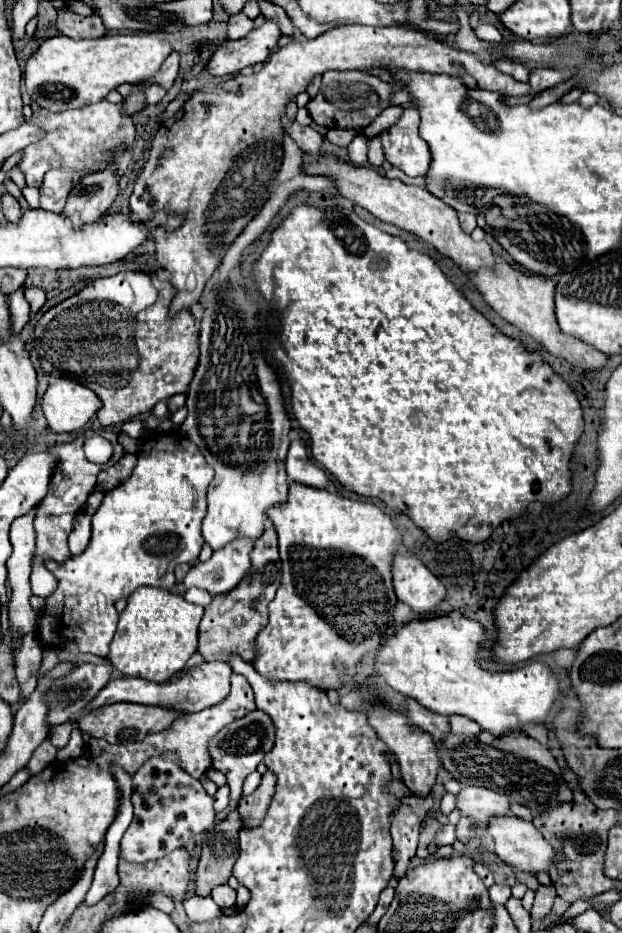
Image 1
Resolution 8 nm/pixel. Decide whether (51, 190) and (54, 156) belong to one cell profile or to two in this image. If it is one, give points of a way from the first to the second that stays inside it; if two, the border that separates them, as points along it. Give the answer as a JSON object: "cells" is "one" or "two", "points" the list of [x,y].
{"cells":"two","points":[[39,188],[42,186],[44,175],[48,171],[57,168],[70,168],[73,170],[89,171]]}

